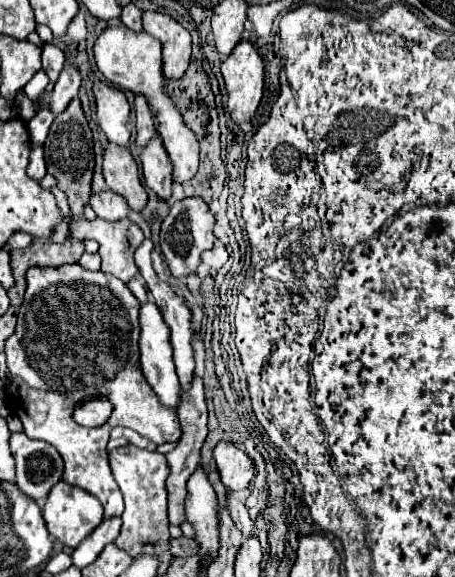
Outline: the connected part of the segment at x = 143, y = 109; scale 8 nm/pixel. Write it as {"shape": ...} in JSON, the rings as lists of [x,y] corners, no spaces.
{"shape":[[[138,96],[134,98],[134,110],[136,110],[136,130],[138,130],[138,146],[142,148],[150,136],[154,134],[154,116],[150,112],[150,104],[146,104],[146,96]]]}

